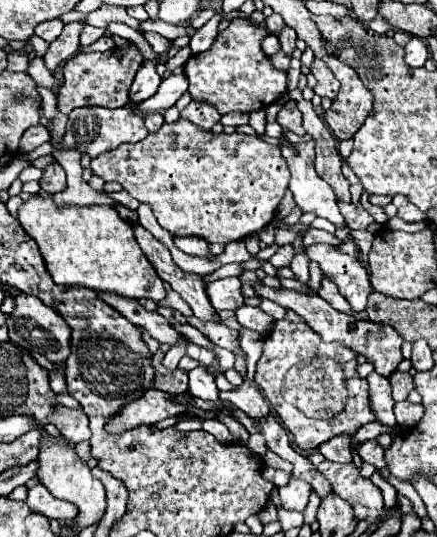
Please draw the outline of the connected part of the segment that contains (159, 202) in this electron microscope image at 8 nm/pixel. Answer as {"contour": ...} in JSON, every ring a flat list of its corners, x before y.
{"contour":[[185,119,163,123,159,131,149,133,143,141,123,143,113,151,95,157,91,169,101,179,121,183,129,195,139,195,139,201,149,203,159,225,173,237,199,237,207,243,221,245,241,241,271,223,275,209,289,187,289,167,277,145,271,145,257,135,211,135]]}

